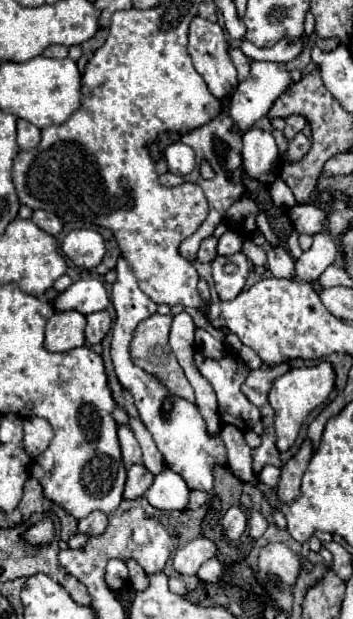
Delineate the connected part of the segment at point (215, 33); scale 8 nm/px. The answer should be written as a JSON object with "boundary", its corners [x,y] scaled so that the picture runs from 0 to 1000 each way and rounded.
{"boundary":[[[555,26],[538,39],[538,52],[533,52],[533,87],[550,97],[550,110],[555,116],[578,126],[578,132],[589,136],[589,145],[629,162],[629,155],[652,155],[663,149],[663,142],[674,142],[674,126],[669,126],[669,110],[657,103],[652,94],[652,71],[646,61],[635,58],[635,48],[623,45],[623,39],[606,39],[584,29]]]}

